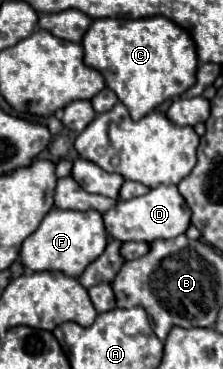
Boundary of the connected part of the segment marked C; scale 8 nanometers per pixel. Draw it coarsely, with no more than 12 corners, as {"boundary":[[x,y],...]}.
{"boundary":[[166,17],[96,19],[84,63],[134,121],[196,83]]}

